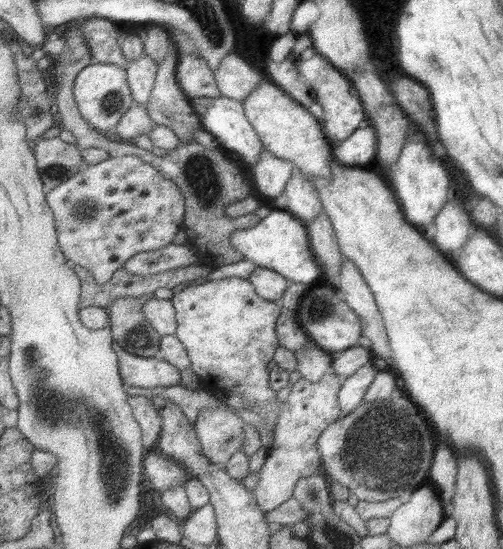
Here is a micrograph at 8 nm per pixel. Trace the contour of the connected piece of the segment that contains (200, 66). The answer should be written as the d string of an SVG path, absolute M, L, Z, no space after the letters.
M179 55L177 59L177 69L175 69L175 79L181 87L181 91L189 97L189 99L197 99L197 97L221 97L219 87L213 79L213 71L209 71L209 67L205 65L205 61L201 57L195 55Z

